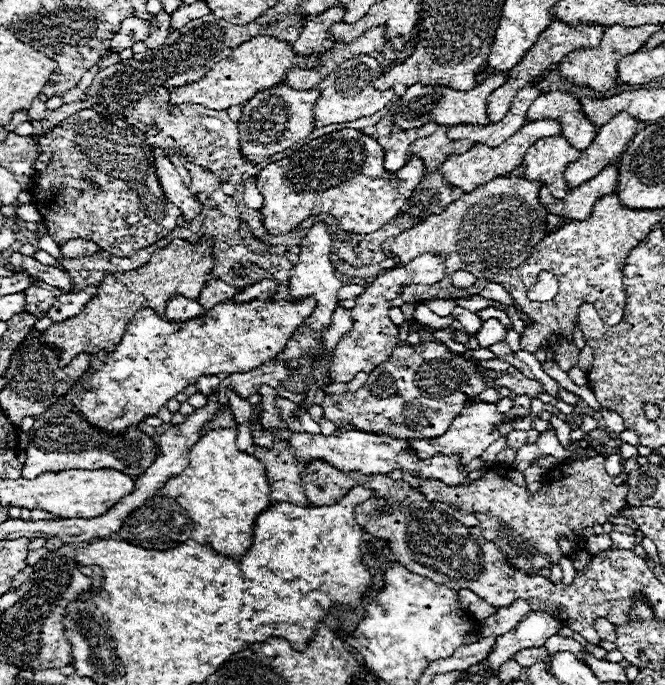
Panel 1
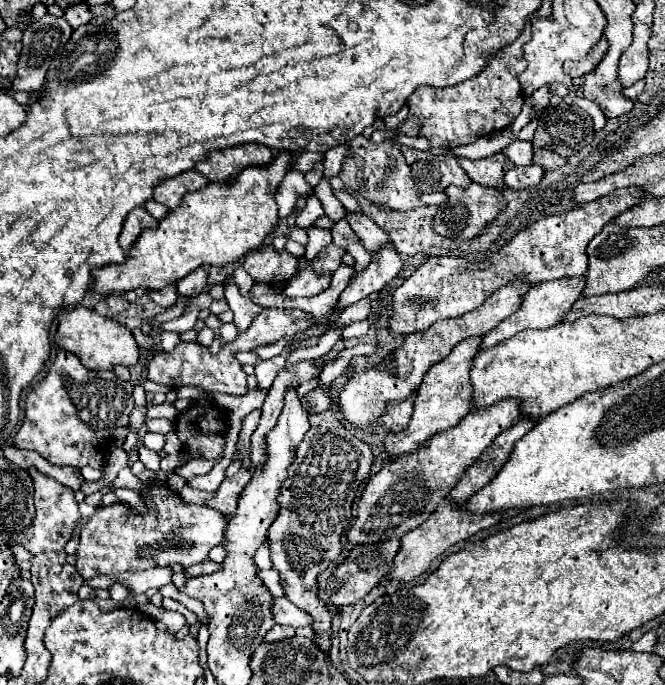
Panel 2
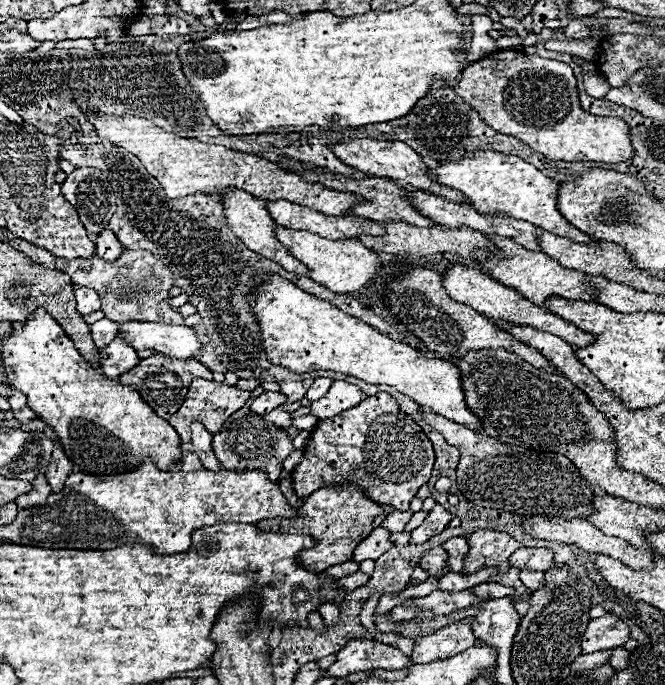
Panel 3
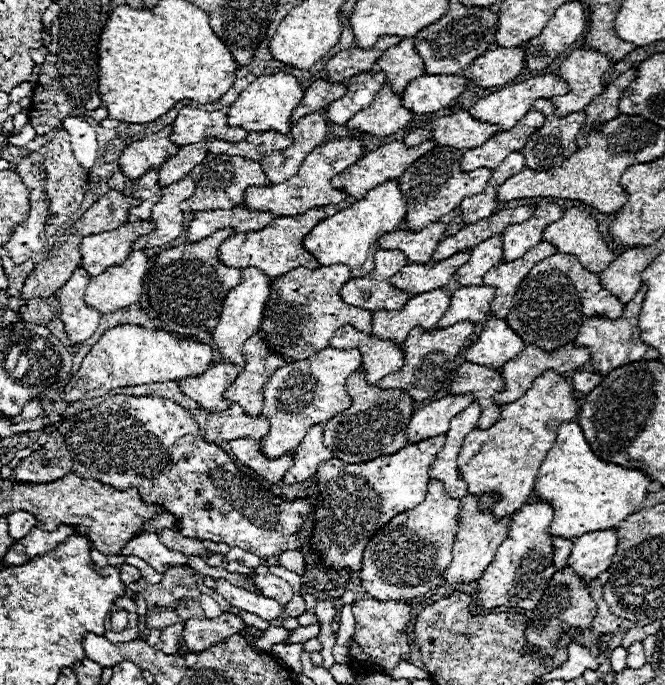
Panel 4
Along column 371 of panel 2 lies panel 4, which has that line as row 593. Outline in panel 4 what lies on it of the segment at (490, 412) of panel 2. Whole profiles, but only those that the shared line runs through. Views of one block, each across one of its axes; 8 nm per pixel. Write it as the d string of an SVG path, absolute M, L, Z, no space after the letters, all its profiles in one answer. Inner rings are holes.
M530 502L524 504L518 512L512 516L512 524L508 528L508 536L500 544L496 552L496 560L478 580L478 606L482 608L496 608L496 606L508 606L508 608L534 608L544 590L548 588L548 582L554 574L554 546L552 546L552 534L548 534L550 522L554 518L554 508L548 506L548 502Z

